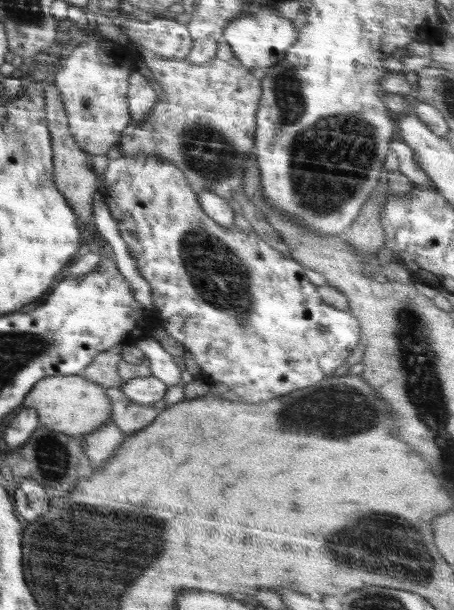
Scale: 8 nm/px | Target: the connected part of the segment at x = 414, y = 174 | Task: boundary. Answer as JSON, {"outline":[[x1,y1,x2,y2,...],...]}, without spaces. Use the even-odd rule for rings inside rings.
{"outline":[[398,133,393,134,389,146,399,157,399,171,407,176,415,186,423,191,431,191,434,188,434,183,426,172,420,168,416,160,416,154,407,143,403,142]]}

